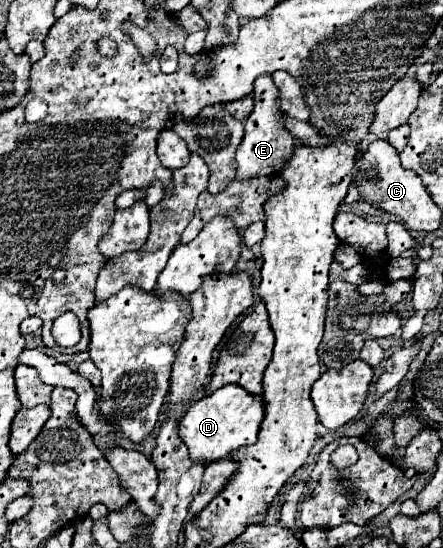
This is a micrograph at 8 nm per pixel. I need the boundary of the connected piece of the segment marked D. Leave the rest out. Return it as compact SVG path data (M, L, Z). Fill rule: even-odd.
M224 385L202 399L198 399L180 421L180 437L190 451L190 459L212 463L216 459L226 457L230 451L256 443L258 429L264 421L264 399L260 395L252 395L244 391L240 385Z

